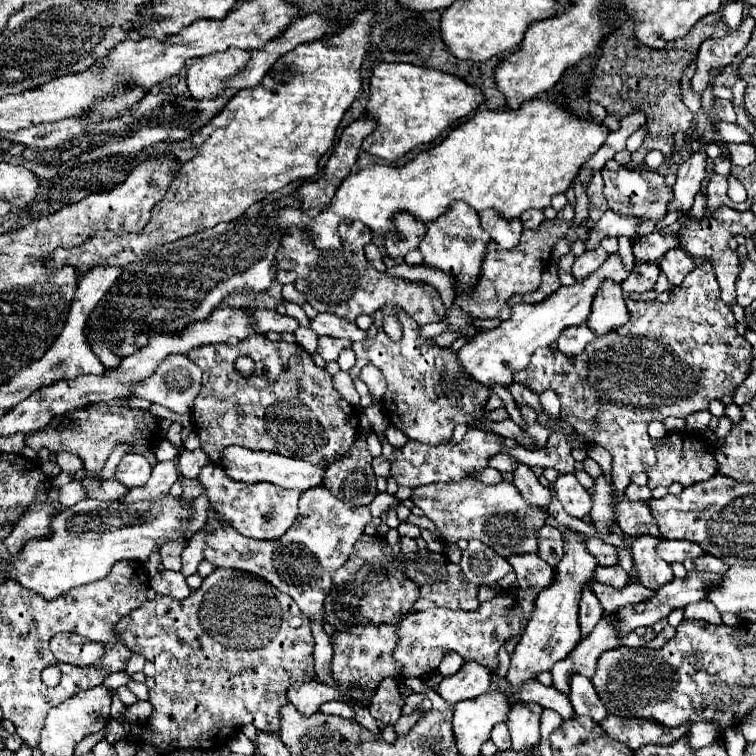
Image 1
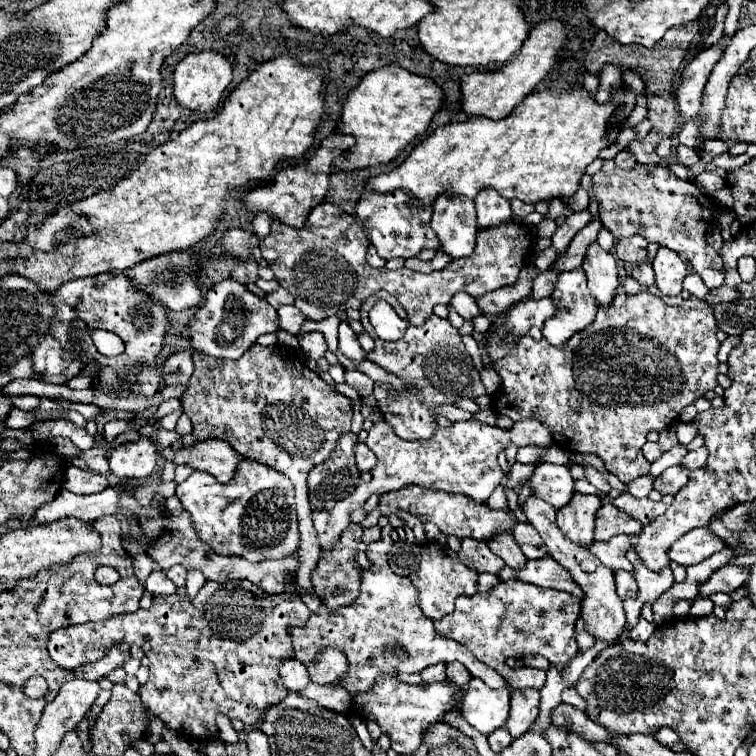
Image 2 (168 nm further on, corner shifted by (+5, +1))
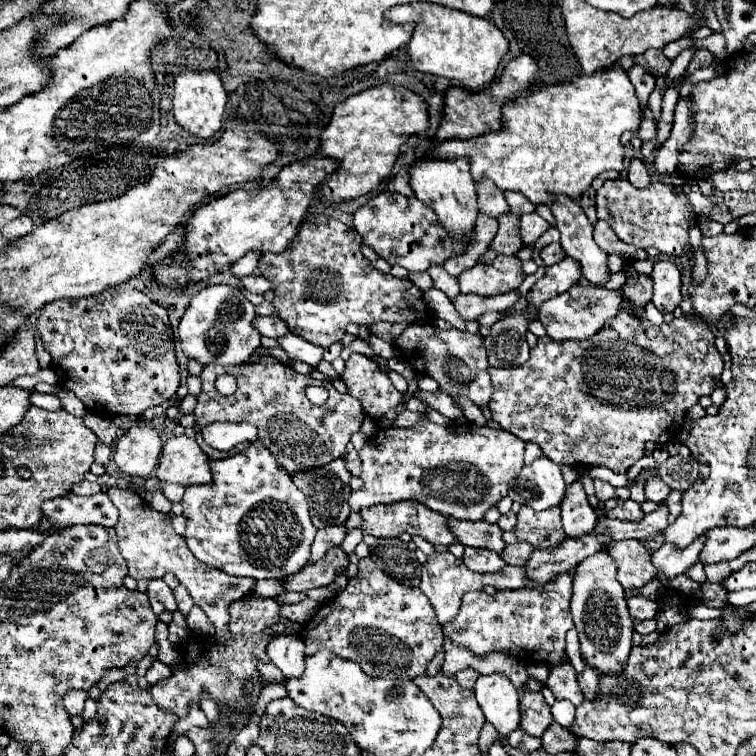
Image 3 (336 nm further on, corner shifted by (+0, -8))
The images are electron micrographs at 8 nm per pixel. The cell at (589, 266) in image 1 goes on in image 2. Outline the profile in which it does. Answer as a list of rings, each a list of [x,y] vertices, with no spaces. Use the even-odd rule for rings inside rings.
[[[584,268],[560,272],[552,298],[562,310],[544,324],[542,334],[554,346],[562,346],[576,332],[588,328],[596,316],[596,302],[586,288]]]

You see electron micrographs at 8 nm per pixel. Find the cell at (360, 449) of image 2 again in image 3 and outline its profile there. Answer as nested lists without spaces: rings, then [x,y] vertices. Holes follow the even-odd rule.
[[[351,449],[351,451],[345,453],[345,461],[347,461],[345,467],[349,467],[349,473],[353,477],[359,477],[361,475],[361,461],[359,461],[359,455],[357,455],[355,449]]]

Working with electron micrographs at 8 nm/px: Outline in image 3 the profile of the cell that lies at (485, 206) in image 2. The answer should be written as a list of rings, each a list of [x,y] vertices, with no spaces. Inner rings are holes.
[[[489,179],[477,181],[477,195],[479,195],[479,211],[487,213],[489,217],[499,217],[509,211],[503,191],[499,187],[493,187]]]

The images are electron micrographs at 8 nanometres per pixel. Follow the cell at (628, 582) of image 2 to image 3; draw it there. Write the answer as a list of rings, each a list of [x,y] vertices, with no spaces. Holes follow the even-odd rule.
[[[633,595],[627,601],[627,605],[629,605],[629,615],[633,619],[655,619],[659,613],[659,605],[643,595]]]

